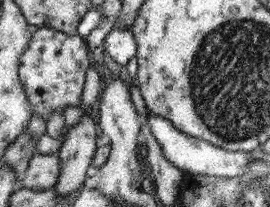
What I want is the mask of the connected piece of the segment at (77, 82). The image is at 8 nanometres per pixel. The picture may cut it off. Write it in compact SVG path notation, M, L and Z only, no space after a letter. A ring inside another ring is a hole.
M48 26L34 28L18 65L18 76L31 106L31 115L38 114L46 122L50 113L62 113L66 106L78 106L83 91L84 72L91 63L83 37L64 34Z

